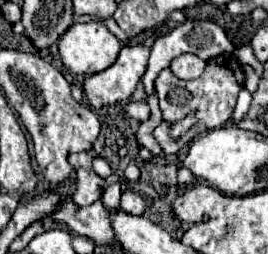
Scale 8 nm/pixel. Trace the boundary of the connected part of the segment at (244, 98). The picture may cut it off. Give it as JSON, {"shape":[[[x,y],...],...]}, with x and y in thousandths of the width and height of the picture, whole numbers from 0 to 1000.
{"shape":[[[907,346],[892,362],[892,394],[884,394],[884,417],[877,417],[877,441],[869,441],[869,480],[884,480],[892,465],[907,465],[907,449],[922,449],[929,409],[937,409],[937,362],[922,346]]]}

